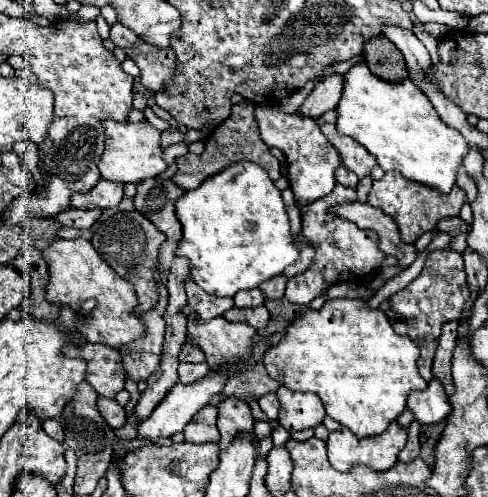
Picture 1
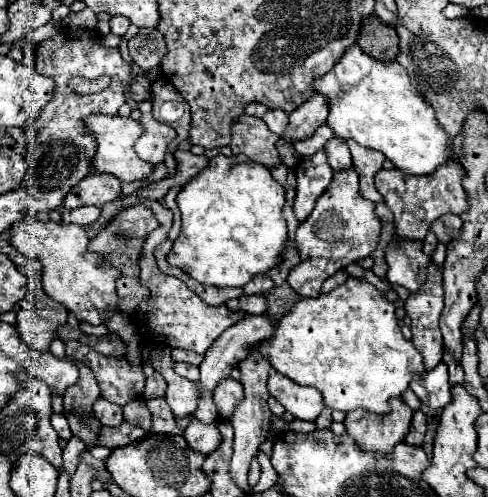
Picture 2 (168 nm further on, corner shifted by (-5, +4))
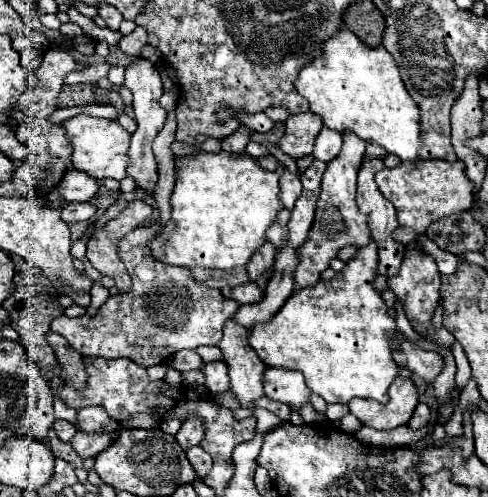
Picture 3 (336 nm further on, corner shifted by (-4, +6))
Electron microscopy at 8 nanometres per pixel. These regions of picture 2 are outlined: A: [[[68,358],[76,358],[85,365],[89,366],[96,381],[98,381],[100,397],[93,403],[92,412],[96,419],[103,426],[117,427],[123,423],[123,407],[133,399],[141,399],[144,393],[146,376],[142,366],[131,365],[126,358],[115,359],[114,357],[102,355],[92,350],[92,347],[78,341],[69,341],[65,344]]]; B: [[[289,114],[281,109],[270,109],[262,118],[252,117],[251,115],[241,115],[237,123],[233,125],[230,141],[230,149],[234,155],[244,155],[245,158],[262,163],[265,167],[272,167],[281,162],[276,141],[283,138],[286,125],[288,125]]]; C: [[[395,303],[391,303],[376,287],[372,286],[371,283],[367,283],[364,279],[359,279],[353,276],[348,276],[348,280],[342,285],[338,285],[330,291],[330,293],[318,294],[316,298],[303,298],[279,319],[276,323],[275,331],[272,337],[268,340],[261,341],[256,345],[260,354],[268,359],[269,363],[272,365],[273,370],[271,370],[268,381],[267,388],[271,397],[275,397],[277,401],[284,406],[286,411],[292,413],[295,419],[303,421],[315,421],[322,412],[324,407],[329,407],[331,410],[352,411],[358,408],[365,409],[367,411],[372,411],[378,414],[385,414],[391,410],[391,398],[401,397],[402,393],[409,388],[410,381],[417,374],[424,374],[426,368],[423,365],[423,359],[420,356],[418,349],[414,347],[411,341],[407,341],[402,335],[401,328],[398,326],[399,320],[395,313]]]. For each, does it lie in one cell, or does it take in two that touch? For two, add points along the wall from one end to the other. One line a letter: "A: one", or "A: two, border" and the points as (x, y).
A: two, border (101, 397), (109, 402), (114, 402), (122, 408)
B: two, border (261, 118), (270, 129), (280, 138)
C: two, border (273, 370), (284, 374), (299, 384), (314, 387), (321, 395), (325, 405)

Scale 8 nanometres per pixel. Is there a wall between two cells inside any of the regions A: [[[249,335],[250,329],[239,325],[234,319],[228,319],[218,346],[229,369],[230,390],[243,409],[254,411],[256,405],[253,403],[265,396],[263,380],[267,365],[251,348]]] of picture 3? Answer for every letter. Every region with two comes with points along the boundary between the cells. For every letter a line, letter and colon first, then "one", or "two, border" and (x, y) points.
A: one

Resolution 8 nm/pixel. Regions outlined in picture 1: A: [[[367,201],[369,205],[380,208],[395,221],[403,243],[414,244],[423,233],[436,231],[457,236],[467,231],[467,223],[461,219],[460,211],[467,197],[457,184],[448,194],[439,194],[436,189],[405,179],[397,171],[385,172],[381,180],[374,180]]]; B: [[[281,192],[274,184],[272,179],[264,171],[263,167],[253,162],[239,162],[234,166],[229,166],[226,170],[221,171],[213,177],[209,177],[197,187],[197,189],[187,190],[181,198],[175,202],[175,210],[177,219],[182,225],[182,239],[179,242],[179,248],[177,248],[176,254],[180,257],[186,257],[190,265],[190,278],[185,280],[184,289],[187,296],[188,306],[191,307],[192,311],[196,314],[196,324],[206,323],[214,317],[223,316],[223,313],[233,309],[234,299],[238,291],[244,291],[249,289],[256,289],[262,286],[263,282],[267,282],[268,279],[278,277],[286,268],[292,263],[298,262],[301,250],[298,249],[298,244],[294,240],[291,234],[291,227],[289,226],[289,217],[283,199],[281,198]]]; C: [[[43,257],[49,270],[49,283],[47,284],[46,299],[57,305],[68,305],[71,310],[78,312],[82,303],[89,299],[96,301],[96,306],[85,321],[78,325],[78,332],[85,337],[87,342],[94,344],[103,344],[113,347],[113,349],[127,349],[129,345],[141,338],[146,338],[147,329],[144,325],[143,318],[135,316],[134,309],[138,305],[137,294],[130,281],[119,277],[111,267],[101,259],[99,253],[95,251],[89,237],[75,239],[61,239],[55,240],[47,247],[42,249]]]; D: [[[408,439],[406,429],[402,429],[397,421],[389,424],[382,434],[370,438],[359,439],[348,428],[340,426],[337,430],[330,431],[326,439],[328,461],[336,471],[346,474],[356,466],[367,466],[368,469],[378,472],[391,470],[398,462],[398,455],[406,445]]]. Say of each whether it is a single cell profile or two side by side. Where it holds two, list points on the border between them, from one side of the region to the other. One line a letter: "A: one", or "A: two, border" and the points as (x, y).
A: two, border (459, 216), (446, 216), (435, 226), (435, 230)
B: two, border (190, 278), (209, 294), (232, 298)
C: one
D: one

